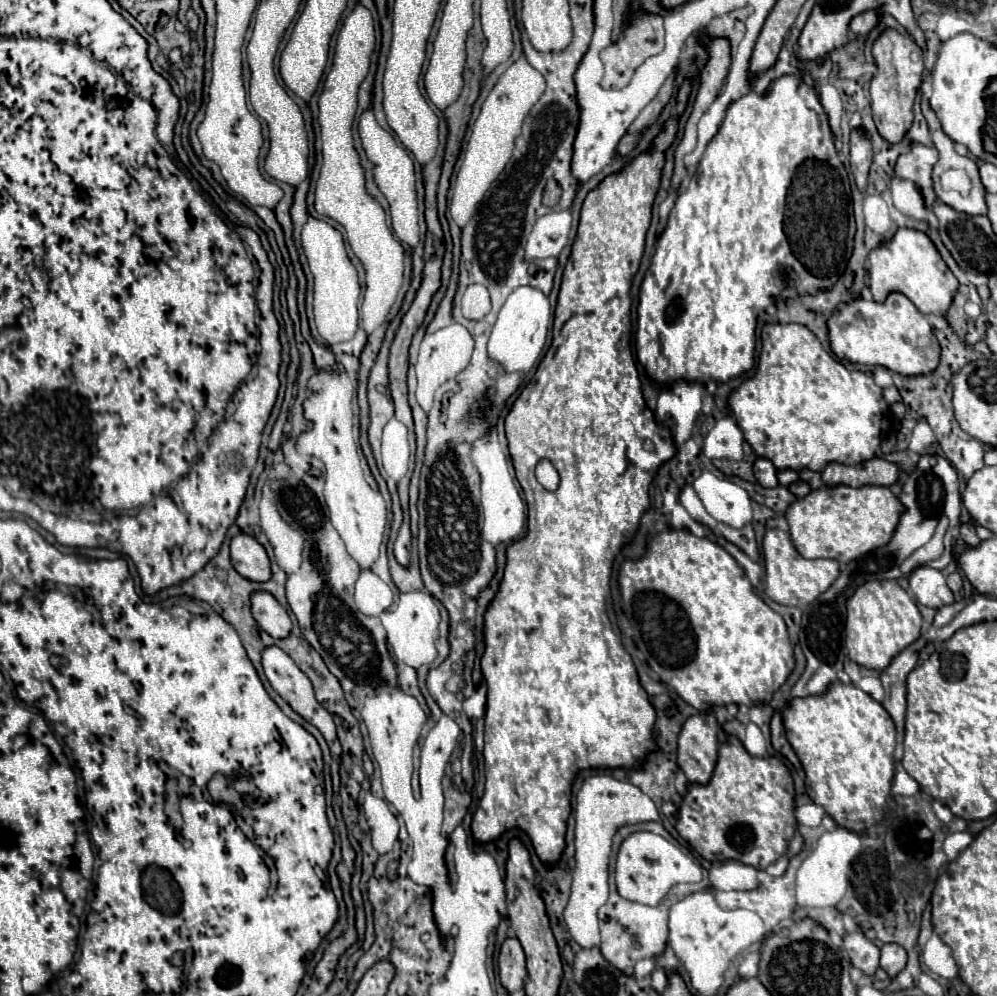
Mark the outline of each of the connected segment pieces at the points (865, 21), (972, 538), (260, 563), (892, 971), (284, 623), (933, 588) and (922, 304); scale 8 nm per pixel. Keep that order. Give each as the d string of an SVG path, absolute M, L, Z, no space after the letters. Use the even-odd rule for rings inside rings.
M877 10L861 12L859 16L855 16L851 20L851 32L859 34L859 36L867 36L875 26L877 26Z
M963 524L959 530L961 530L961 538L967 542L967 546L977 546L981 542L977 538L977 534L975 534L975 526L973 524Z
M237 534L231 540L231 564L247 580L267 582L271 578L269 556L253 536Z
M885 944L881 948L881 968L889 974L889 978L895 978L907 964L907 952L899 944Z
M255 592L251 596L251 612L257 624L273 638L285 638L291 632L291 620L287 610L269 594Z
M919 566L911 572L909 590L919 604L929 608L941 608L953 604L953 592L949 590L945 576L931 566Z
M901 228L883 246L871 250L869 254L869 290L875 302L885 302L891 292L905 294L921 314L945 316L953 296L959 288L957 278L951 274L947 264L941 260L935 244L927 234L919 230Z

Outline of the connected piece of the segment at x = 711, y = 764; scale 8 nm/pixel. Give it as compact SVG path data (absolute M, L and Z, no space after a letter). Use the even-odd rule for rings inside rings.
M713 714L691 716L679 734L677 764L689 784L707 784L717 762L717 720Z

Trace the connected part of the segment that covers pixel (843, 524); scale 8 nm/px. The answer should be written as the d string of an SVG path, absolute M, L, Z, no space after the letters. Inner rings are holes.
M823 486L793 502L785 518L791 528L791 540L803 558L833 558L839 562L851 562L889 544L903 510L905 508L899 498L885 486Z

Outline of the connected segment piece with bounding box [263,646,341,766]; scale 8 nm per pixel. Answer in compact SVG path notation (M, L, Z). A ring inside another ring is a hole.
M271 646L271 648L265 648L263 650L263 670L265 670L265 676L269 678L273 690L299 714L303 716L309 724L313 724L321 734L323 738L327 740L329 748L331 748L331 756L333 756L333 764L337 766L339 762L339 756L341 756L341 744L337 740L337 734L335 734L335 724L333 724L333 718L329 716L329 712L315 700L315 694L313 694L313 686L311 686L311 680L297 668L297 664L293 664L293 660L277 646Z

